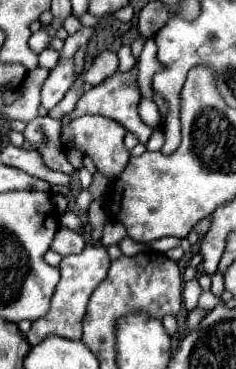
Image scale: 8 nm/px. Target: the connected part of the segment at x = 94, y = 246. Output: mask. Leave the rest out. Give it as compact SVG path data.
M89 242L85 246L85 250L77 256L65 256L59 264L59 270L61 270L61 282L57 284L57 290L53 294L53 300L51 300L51 310L39 318L37 322L33 322L31 330L27 332L27 340L31 346L43 342L47 336L61 336L61 338L67 338L67 340L81 340L83 336L83 316L85 316L85 308L87 308L87 302L93 294L93 290L99 286L99 282L105 280L107 276L107 270L109 270L109 254L107 254L107 248L101 244L101 242Z

